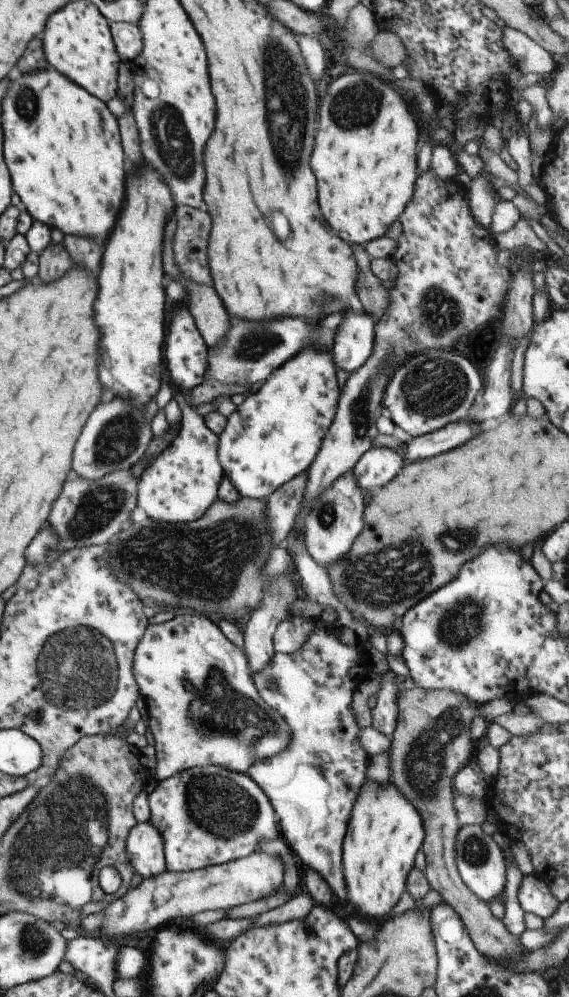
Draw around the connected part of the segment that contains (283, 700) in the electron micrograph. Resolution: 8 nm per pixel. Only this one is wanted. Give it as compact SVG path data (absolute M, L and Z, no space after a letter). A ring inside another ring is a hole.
M319 617L314 618L313 621L315 631L307 636L301 650L291 654L275 651L269 664L261 672L250 674L255 690L263 702L271 709L277 710L287 722L289 742L287 748L277 752L275 756L251 764L247 774L266 794L279 823L279 832L281 832L279 836L289 846L297 861L317 871L322 878L325 878L325 882L335 896L341 901L346 901L345 882L343 882L341 860L339 860L341 842L347 830L347 820L353 808L353 800L363 784L365 766L369 761L368 754L365 754L357 738L359 726L351 712L351 696L364 677L371 672L373 662L365 655L365 646L347 646L333 634L331 624L324 623ZM270 681L275 684L273 688L268 687Z

